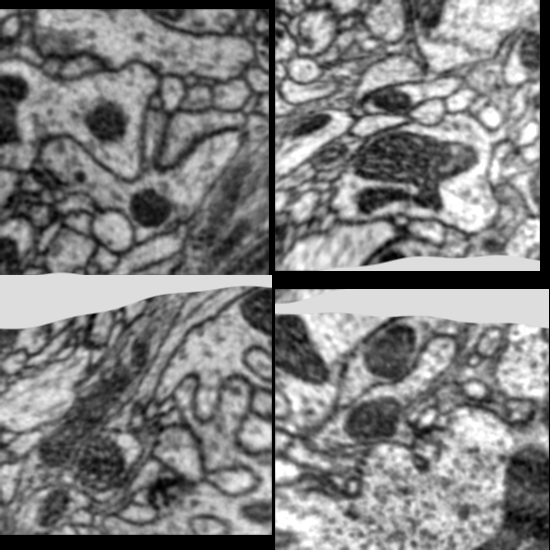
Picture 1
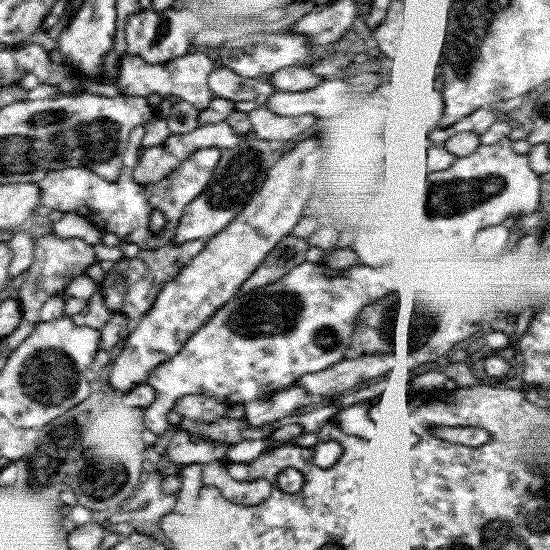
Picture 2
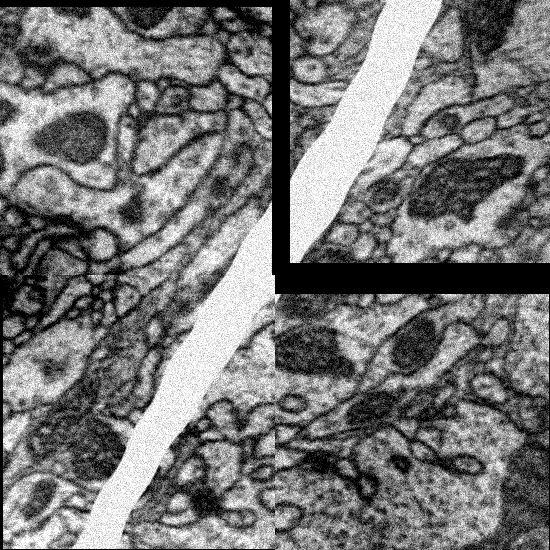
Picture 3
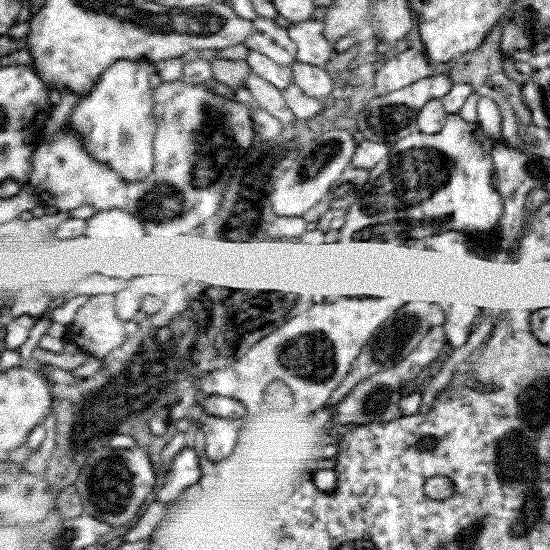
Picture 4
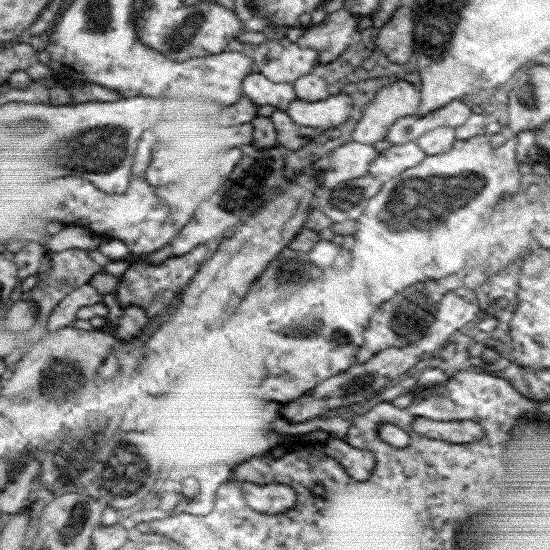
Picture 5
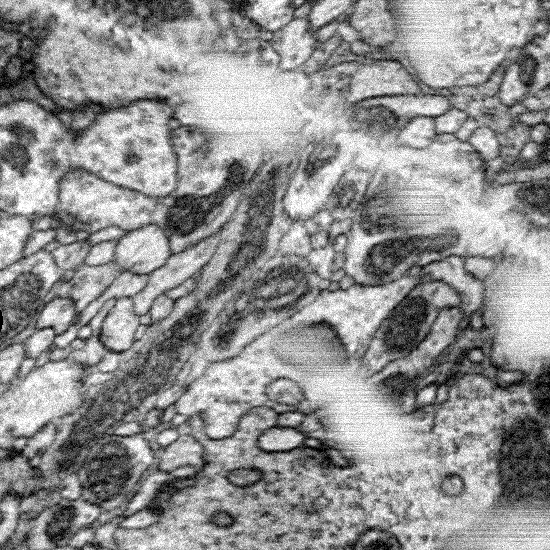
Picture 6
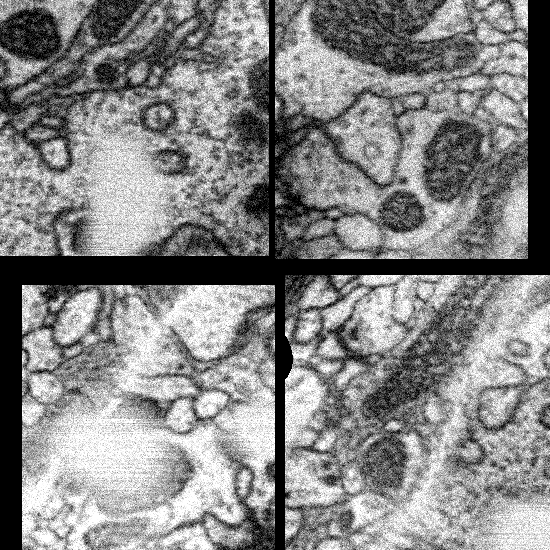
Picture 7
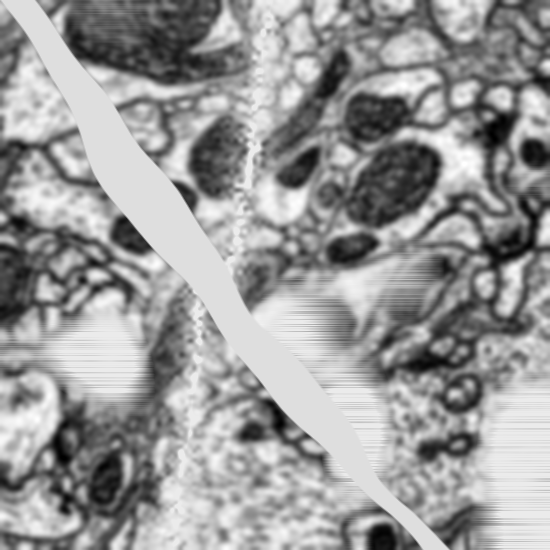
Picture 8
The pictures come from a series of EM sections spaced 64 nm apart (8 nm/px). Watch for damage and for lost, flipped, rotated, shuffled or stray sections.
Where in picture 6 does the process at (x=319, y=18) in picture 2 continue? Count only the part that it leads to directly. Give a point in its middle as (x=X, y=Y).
(x=296, y=44)

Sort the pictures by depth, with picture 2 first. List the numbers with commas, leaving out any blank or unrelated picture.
2, 5, 3, 1, 6, 4, 7, 8

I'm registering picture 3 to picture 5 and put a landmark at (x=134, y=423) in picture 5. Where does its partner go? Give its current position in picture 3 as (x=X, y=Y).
(x=112, y=415)

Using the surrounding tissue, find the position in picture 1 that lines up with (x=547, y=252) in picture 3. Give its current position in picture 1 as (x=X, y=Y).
(x=514, y=241)

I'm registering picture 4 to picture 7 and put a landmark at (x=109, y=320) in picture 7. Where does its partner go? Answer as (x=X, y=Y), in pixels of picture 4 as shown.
(x=369, y=18)

